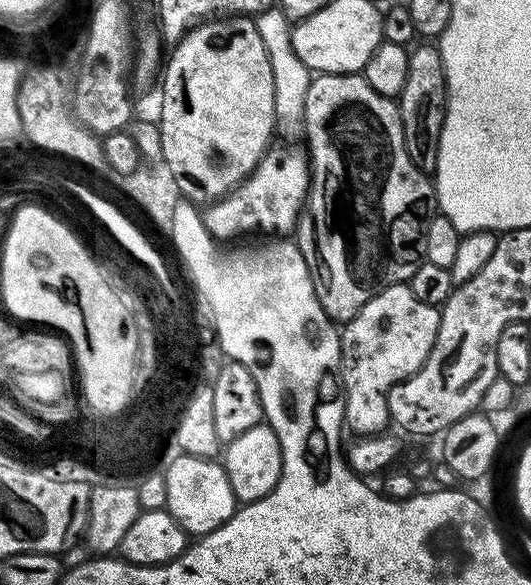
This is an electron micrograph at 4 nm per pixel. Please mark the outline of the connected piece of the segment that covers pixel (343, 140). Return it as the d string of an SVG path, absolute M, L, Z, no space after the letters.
M359 73L312 76L301 129L307 132L305 148L311 163L309 217L311 213L311 233L319 256L310 266L313 287L325 315L333 322L346 323L381 291L410 282L413 271L424 260L425 231L437 216L435 187L432 178L409 159L398 104L373 91Z

